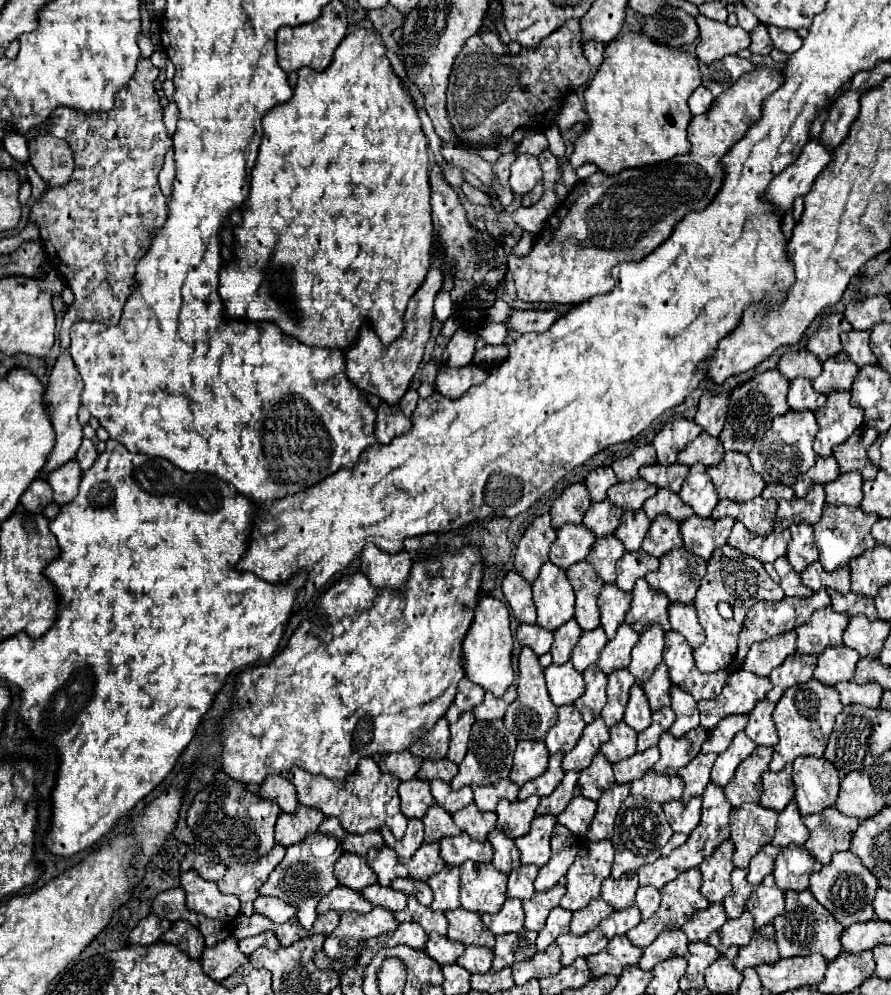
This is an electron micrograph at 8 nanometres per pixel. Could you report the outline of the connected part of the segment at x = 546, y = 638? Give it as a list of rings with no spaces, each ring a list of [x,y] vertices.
[[[520,624],[516,630],[516,640],[522,646],[530,646],[538,656],[546,654],[552,644],[552,632],[538,624]]]

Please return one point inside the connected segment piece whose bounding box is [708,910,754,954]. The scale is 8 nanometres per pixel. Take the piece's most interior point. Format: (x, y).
(739, 931)

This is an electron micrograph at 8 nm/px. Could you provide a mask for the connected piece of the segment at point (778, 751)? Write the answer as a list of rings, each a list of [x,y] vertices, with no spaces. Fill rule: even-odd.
[[[816,678],[800,686],[792,686],[784,692],[774,710],[774,722],[778,730],[780,742],[774,746],[774,756],[770,762],[770,770],[782,770],[786,764],[794,762],[798,756],[822,756],[826,750],[828,736],[834,728],[834,720],[842,710],[842,702],[834,686],[824,686]]]

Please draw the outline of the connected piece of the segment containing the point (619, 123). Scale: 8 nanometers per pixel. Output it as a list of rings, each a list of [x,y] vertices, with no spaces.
[[[640,32],[624,34],[614,40],[604,50],[604,62],[592,82],[584,90],[584,110],[588,114],[588,124],[584,132],[576,138],[574,150],[570,154],[570,164],[576,168],[582,164],[596,164],[602,174],[620,174],[620,170],[650,166],[656,162],[670,160],[678,154],[686,154],[690,150],[686,128],[692,120],[688,110],[690,94],[700,86],[700,70],[698,60],[680,48],[668,48],[654,44]]]

